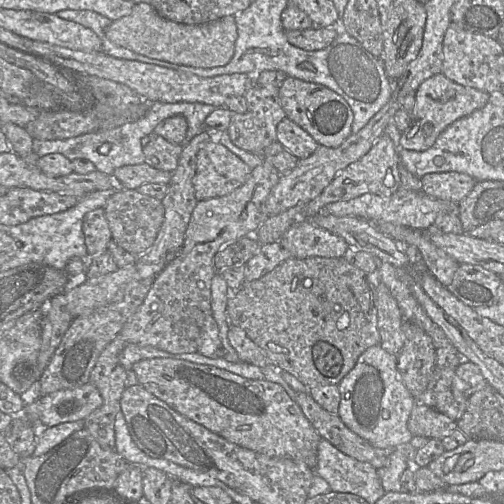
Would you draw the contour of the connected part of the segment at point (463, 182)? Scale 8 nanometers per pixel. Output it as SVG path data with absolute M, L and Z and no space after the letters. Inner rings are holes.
M434 172L420 178L421 191L438 200L459 203L473 189L477 180L460 172Z

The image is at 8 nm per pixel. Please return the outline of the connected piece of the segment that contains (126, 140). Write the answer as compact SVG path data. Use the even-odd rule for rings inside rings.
M154 102L149 104L149 109L144 116L138 120L126 123L114 129L102 132L88 133L73 138L58 139L58 140L34 140L34 154L35 160L39 157L51 153L60 153L67 157L70 161L75 159L86 159L91 161L97 171L103 172L107 175L113 175L114 171L122 166L137 165L145 163L145 156L141 147L141 140L143 137L153 133L154 128L166 118L182 115L187 121L187 132L185 143L188 143L193 137L204 130L204 122L207 116L215 110L215 106L203 103L164 103Z

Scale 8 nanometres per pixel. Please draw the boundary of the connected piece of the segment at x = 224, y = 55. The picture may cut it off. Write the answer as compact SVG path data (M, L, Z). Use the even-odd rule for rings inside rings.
M140 2L129 15L113 21L106 29L113 43L138 54L196 68L225 66L233 57L237 26L233 15L200 25L176 23L161 17L151 4Z

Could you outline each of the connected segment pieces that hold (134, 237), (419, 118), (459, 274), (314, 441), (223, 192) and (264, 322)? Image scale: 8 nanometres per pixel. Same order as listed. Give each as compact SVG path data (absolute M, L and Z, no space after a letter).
M118 189L108 199L104 210L112 241L137 257L152 247L164 221L162 202L139 192L137 189Z
M441 73L431 76L415 91L414 118L409 127L401 132L398 148L413 151L429 149L450 124L483 108L489 97L487 92L457 84Z
M460 263L454 273L450 291L472 308L492 305L498 296L500 276L480 266Z
M173 358L144 359L132 370L145 390L211 432L268 457L302 461L315 473L322 438L281 385Z
M218 141L205 143L197 153L193 178L198 201L226 196L241 187L251 174L249 166Z
M343 257L289 258L272 271L231 293L227 316L231 326L245 331L264 352L270 364L289 372L308 389L338 385L368 348L380 344L374 276Z

